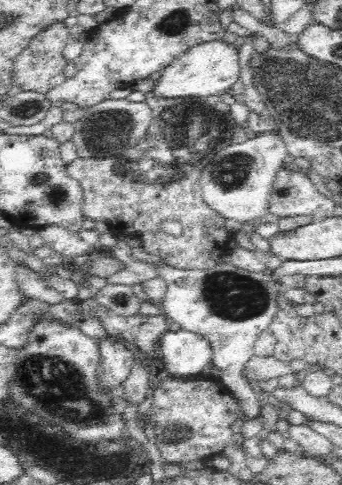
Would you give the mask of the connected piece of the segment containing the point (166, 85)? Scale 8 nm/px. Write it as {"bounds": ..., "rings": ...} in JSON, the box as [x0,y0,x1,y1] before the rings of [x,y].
{"bounds":[151,41,240,99],"rings":[[[214,41],[201,44],[175,60],[162,71],[159,80],[151,89],[153,99],[179,99],[187,97],[221,96],[225,94],[240,76],[238,44]]]}

